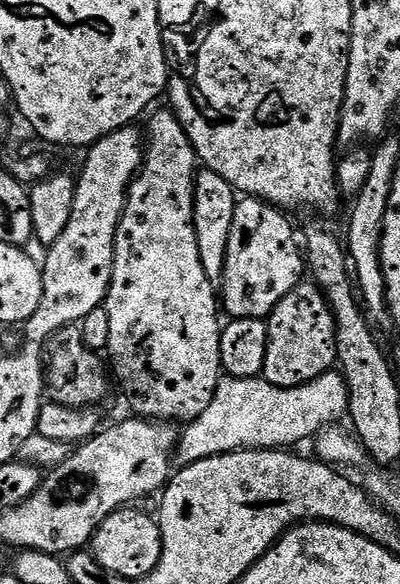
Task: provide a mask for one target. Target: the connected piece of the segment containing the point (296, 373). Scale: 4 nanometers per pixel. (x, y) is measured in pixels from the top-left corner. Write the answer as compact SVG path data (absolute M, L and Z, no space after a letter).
M301 281L268 315L268 347L262 377L282 389L292 389L322 376L337 365L336 318L320 286Z

